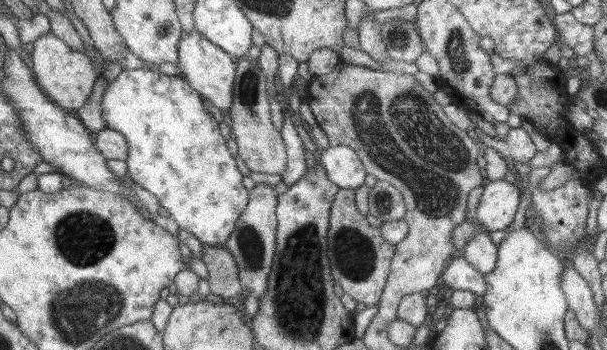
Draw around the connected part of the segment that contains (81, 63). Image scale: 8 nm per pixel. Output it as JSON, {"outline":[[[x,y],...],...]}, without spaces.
{"outline":[[[53,32],[46,33],[34,41],[34,51],[28,55],[34,79],[41,90],[57,106],[65,111],[74,113],[81,106],[85,106],[87,98],[93,92],[98,73],[93,69],[89,57],[79,51],[73,51],[61,38]]]}

